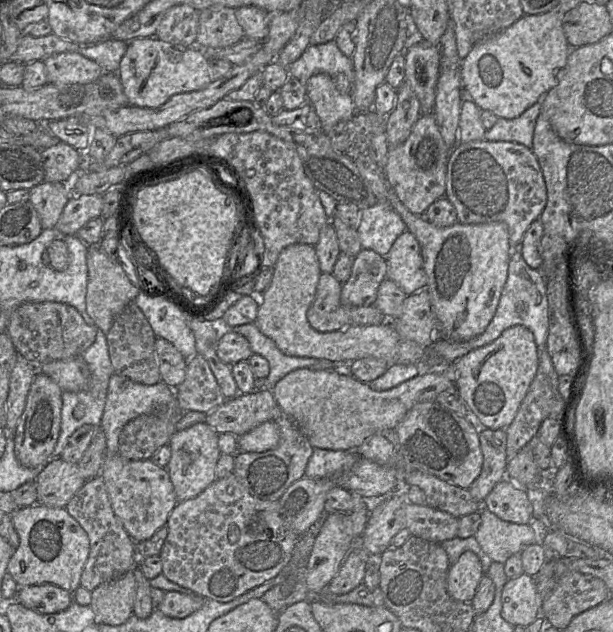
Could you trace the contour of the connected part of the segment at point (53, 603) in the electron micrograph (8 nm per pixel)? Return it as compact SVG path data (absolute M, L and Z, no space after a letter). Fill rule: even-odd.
M54 584L19 587L16 601L40 614L66 610L74 601L73 594Z

